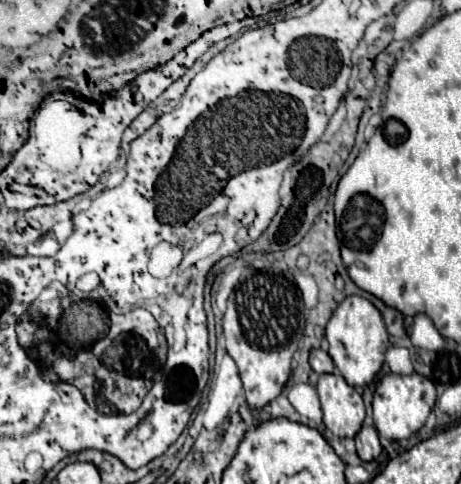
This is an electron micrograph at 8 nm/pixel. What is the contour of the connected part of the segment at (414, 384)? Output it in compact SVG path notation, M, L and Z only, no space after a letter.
M385 374L375 390L373 396L373 420L379 436L387 440L403 440L413 436L417 430L423 428L429 412L435 406L435 386L421 374L399 376L399 374Z

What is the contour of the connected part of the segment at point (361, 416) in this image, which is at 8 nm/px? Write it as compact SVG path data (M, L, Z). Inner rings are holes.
M321 374L317 394L327 430L337 438L355 438L365 420L365 404L357 390L339 374Z

